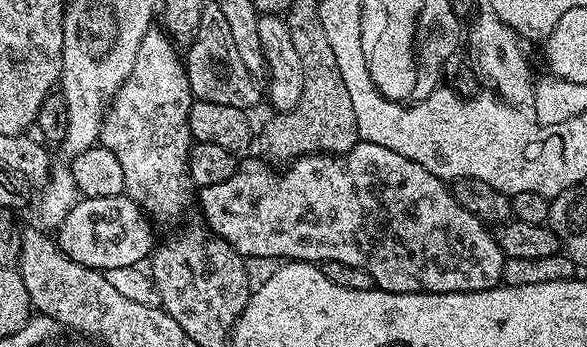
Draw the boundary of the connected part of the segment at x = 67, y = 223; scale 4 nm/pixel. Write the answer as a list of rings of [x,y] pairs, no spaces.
[[[126,193],[113,197],[93,197],[92,199],[83,197],[71,203],[69,217],[65,217],[65,221],[61,221],[57,229],[58,250],[81,265],[104,273],[112,273],[117,269],[142,264],[150,256],[157,243],[151,227],[153,228],[152,220],[143,214],[141,208]]]

